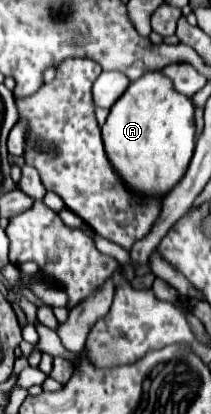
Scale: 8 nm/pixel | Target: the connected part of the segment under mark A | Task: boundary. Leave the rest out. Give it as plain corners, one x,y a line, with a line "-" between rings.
161,72
143,74
131,82
121,98
111,106
107,122
101,128
105,154
117,176
141,198
169,194
183,178
195,148
195,120
191,98
179,94
173,82

